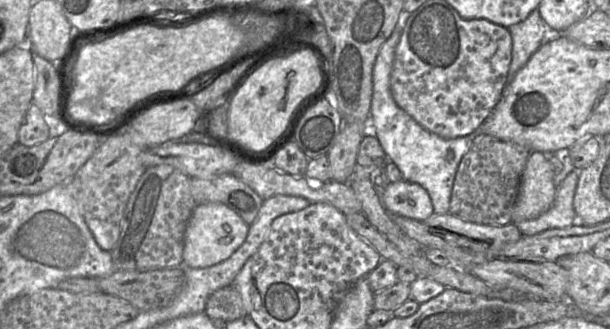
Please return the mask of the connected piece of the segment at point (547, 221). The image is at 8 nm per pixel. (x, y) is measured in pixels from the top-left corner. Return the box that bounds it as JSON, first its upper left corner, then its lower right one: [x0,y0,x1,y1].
[515,170,579,236]

